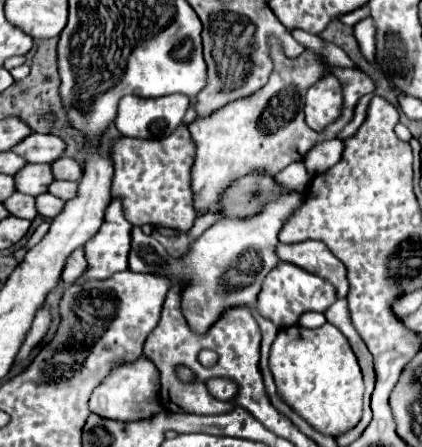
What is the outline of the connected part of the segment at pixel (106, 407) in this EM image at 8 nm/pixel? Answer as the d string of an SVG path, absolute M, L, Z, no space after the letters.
M140 357L134 363L124 363L116 367L92 393L90 397L90 411L94 415L102 415L104 419L118 419L118 421L138 421L150 419L162 411L158 403L158 389L160 389L160 373L156 371L154 363L148 357Z

